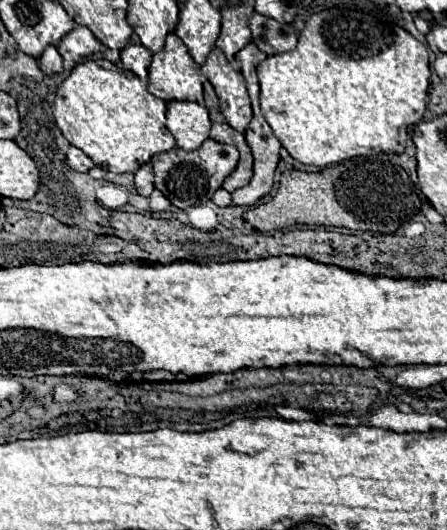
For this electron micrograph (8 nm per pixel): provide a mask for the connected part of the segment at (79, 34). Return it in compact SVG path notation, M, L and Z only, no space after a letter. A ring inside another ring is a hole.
M76 26L60 40L56 48L64 60L72 60L78 64L78 62L84 62L88 56L100 52L102 44L86 26Z

